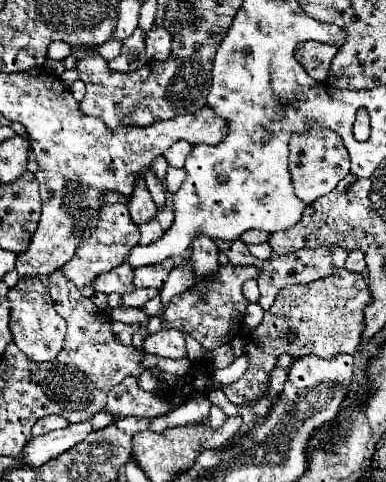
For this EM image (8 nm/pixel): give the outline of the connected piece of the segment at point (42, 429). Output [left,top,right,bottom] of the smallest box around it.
[33,415,69,437]

